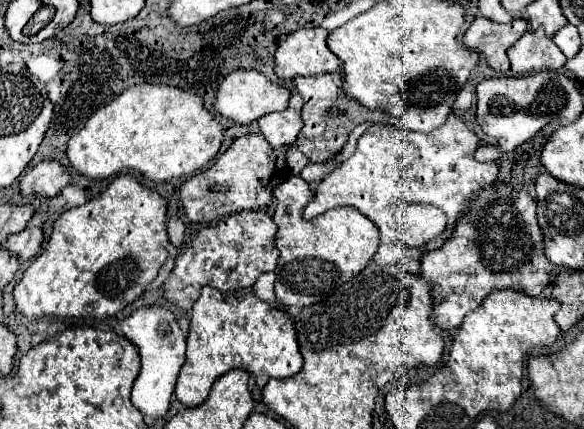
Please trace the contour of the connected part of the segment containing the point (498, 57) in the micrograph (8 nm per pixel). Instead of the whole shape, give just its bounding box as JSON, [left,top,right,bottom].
[462,17,528,73]

